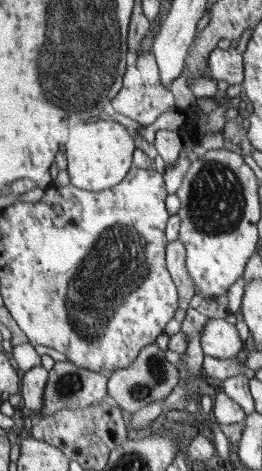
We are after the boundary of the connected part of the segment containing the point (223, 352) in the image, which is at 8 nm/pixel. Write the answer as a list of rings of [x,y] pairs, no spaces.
[[[225,318],[209,320],[201,334],[204,354],[217,359],[233,359],[246,344],[239,336],[235,324],[228,323]]]

